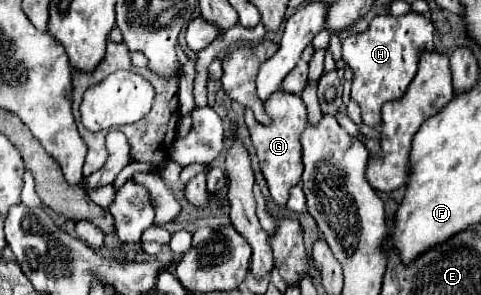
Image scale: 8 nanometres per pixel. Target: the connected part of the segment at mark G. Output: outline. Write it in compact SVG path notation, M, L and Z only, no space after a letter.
M277 90L269 96L269 100L265 102L265 110L271 116L271 124L269 126L261 126L255 118L251 110L245 110L245 124L249 128L253 146L257 150L257 158L259 158L259 166L261 172L267 180L271 198L283 206L289 198L289 188L299 184L301 174L303 174L303 162L301 162L301 142L299 136L307 124L307 108L303 104L303 100L295 94L289 94L285 90Z

